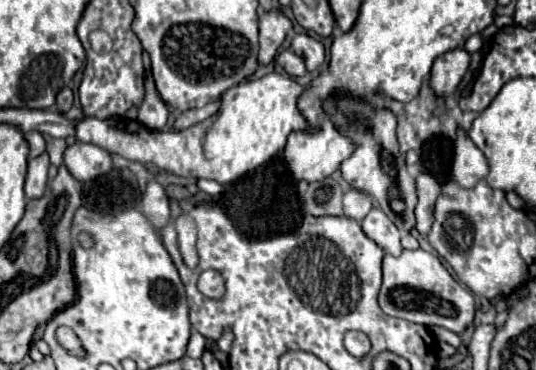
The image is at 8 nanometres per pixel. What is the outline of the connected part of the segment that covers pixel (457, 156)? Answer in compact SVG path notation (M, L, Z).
M458 128L454 142L452 178L464 188L472 188L478 180L486 178L486 174L488 174L486 156L482 154L482 150L478 150L478 146L474 146L468 134L462 128Z

